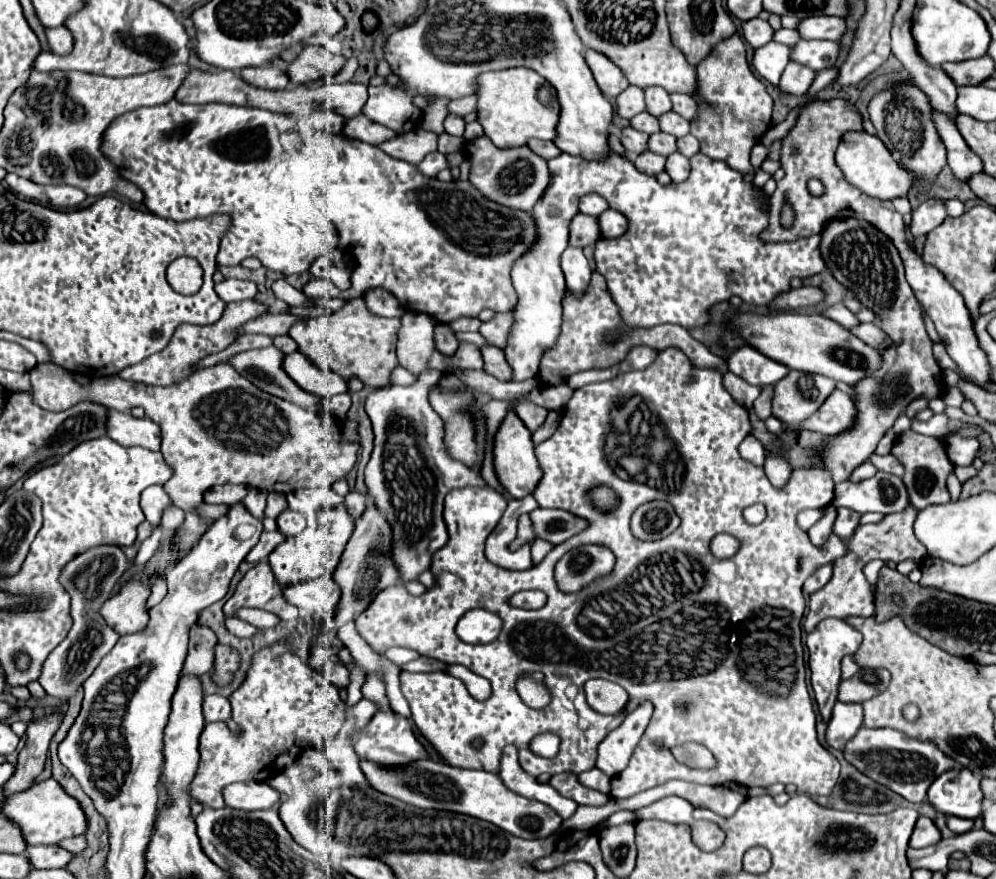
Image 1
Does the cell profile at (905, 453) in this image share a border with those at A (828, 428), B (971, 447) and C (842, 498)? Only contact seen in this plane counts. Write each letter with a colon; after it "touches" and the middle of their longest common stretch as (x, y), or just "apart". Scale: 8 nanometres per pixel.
A: apart
B: touches (947, 455)
C: touches (907, 491)

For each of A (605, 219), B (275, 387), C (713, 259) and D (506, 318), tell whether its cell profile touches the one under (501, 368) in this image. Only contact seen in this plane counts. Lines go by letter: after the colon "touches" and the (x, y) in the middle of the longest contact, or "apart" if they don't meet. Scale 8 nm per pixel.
A: apart
B: apart
C: touches (508, 364)
D: touches (496, 346)

